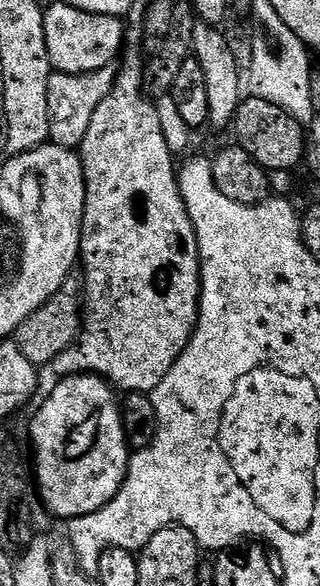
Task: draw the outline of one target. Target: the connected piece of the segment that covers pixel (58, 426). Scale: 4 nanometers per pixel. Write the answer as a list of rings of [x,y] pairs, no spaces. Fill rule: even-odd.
[[[95,373],[60,377],[57,382],[52,394],[41,403],[40,410],[32,421],[32,449],[36,452],[34,485],[35,488],[36,485],[40,488],[41,499],[54,516],[71,519],[90,515],[106,507],[106,503],[110,503],[110,499],[118,495],[124,476],[128,473],[130,450],[124,434],[124,424],[120,418],[118,397],[115,397],[117,394],[113,386],[103,377],[97,377]]]

